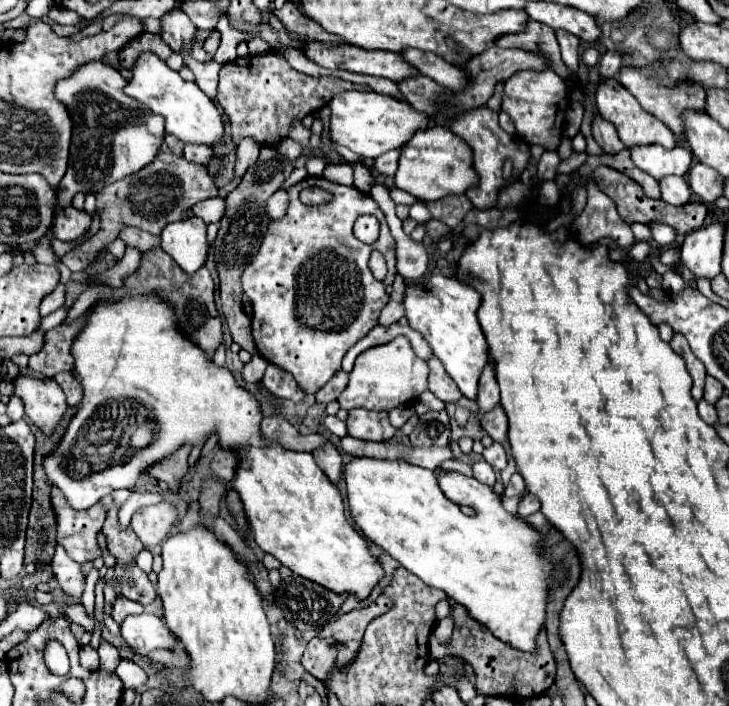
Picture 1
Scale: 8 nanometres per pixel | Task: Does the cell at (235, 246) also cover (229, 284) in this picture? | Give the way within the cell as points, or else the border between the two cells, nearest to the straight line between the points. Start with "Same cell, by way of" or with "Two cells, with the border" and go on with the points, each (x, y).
Same cell, by way of (229, 265)

